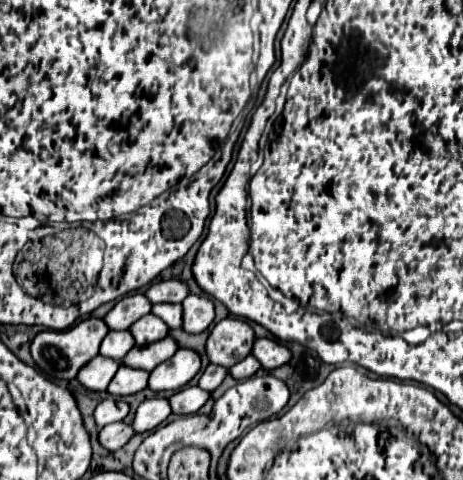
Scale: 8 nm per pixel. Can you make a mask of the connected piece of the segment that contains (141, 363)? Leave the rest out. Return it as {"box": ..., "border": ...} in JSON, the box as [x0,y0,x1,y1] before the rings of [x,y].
{"box":[121,337,177,371],"border":[[[165,337],[161,341],[155,341],[151,345],[143,345],[143,347],[133,347],[123,359],[121,365],[131,365],[135,369],[143,369],[143,371],[153,371],[159,363],[167,361],[173,353],[177,351],[177,341],[171,337]]]}

